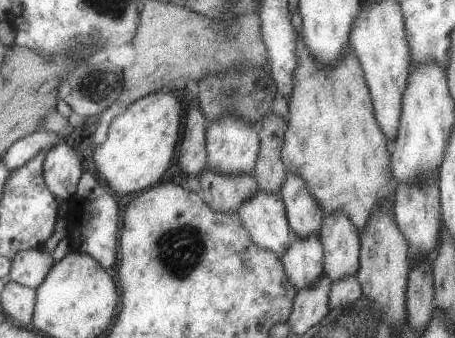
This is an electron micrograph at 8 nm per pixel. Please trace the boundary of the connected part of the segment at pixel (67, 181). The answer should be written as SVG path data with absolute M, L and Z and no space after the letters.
M59 143L47 151L42 165L43 179L47 189L67 203L75 193L77 182L83 173L79 154L65 143Z

